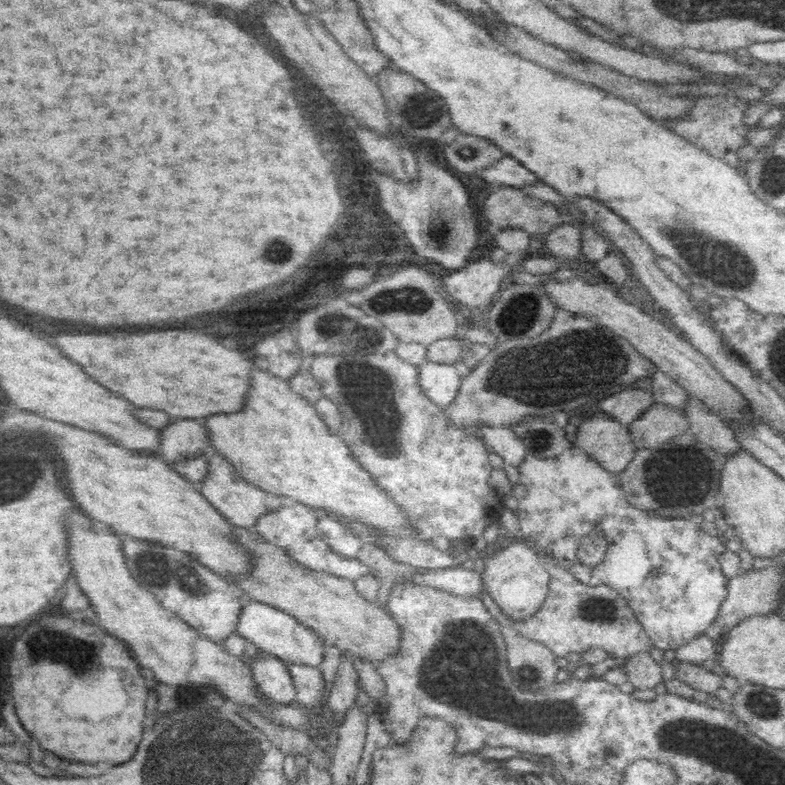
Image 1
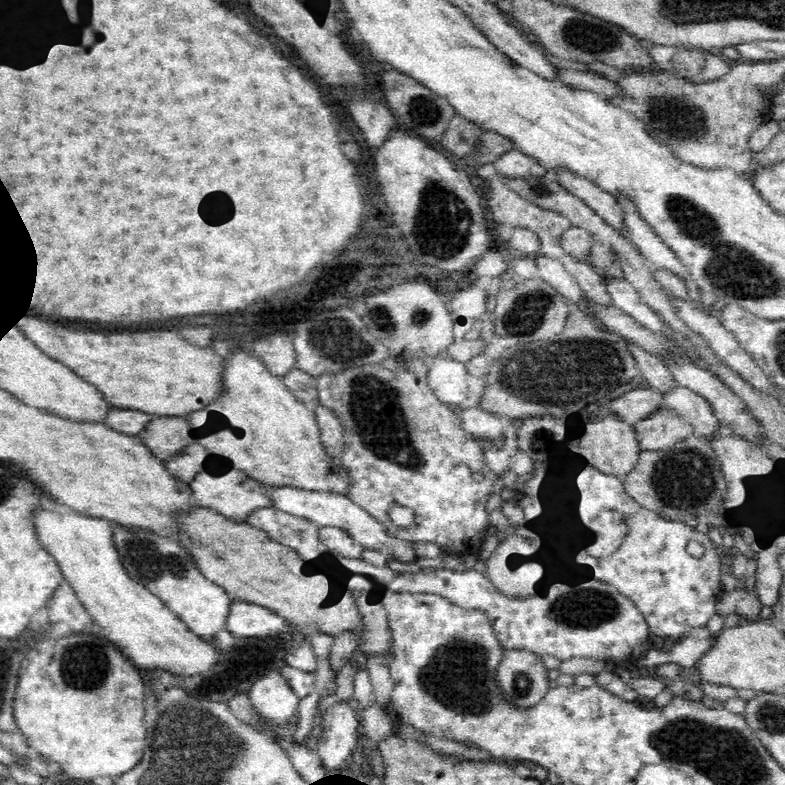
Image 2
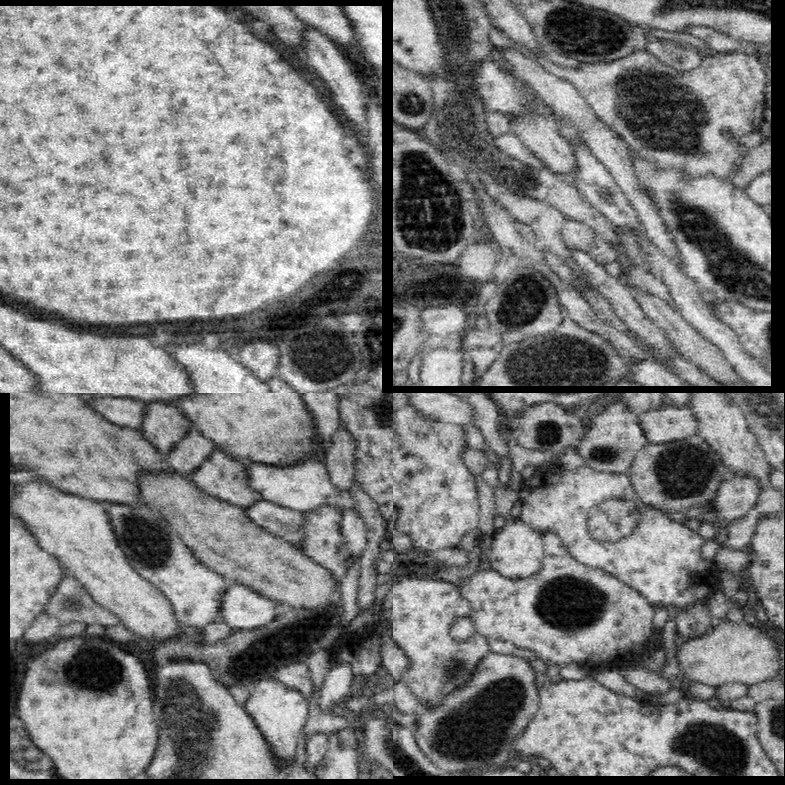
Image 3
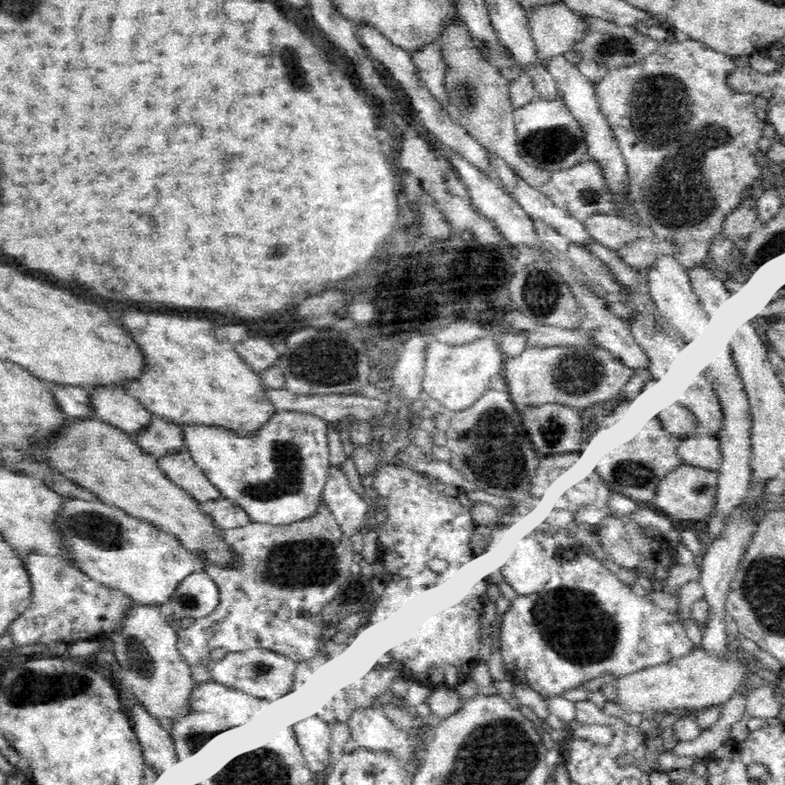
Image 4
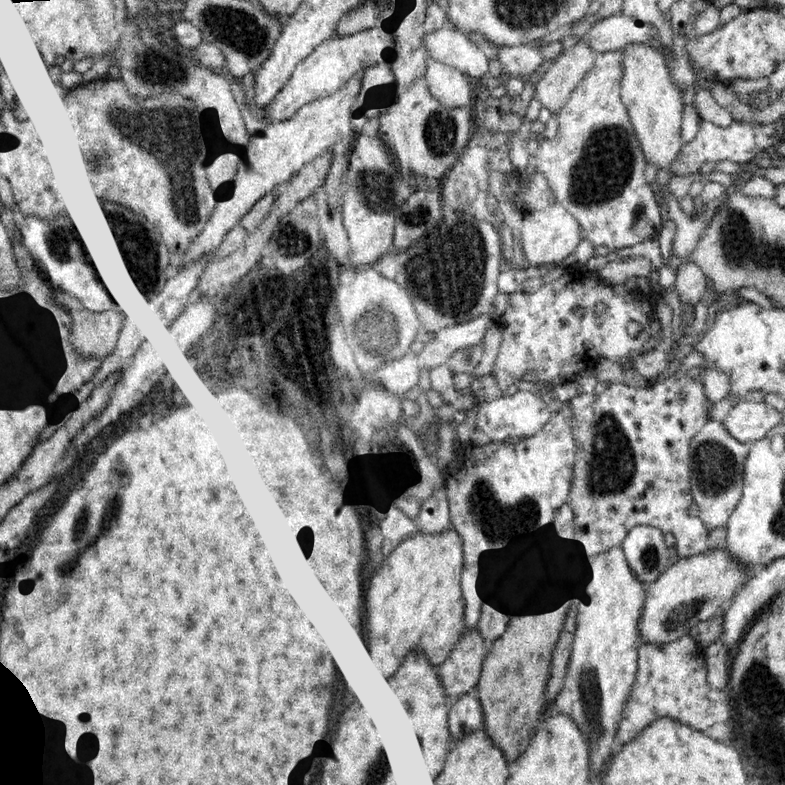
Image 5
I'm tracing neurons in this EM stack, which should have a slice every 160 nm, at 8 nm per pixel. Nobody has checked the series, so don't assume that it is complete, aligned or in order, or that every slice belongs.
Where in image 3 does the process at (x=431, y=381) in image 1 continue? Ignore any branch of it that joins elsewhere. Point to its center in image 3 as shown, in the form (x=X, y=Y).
(x=441, y=370)

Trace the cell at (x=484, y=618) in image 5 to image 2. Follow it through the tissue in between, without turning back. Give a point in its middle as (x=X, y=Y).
(x=194, y=459)

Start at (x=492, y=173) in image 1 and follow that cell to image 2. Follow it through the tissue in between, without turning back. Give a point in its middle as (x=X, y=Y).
(x=512, y=166)

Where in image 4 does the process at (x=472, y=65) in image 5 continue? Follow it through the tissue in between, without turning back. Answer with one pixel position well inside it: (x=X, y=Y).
(x=668, y=284)

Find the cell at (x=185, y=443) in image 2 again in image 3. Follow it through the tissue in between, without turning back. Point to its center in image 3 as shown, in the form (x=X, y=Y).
(x=164, y=425)

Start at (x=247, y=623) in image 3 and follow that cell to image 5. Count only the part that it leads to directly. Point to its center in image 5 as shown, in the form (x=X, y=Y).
(x=645, y=545)

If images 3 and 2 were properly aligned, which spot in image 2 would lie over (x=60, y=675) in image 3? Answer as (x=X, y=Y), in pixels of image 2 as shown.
(x=51, y=682)

